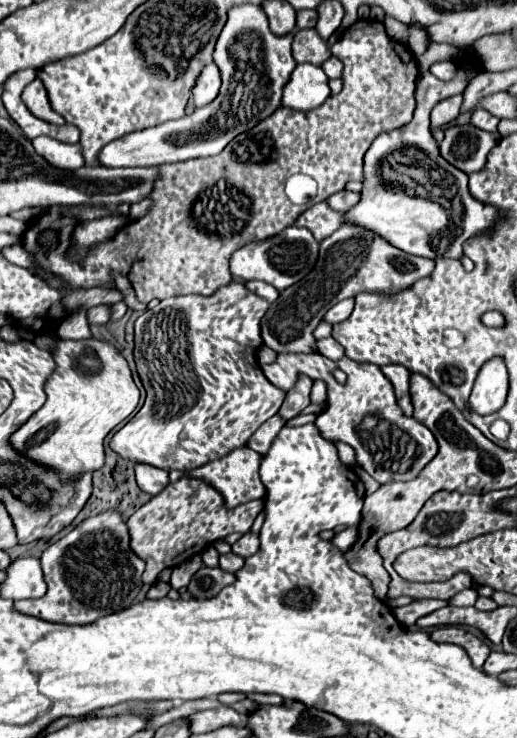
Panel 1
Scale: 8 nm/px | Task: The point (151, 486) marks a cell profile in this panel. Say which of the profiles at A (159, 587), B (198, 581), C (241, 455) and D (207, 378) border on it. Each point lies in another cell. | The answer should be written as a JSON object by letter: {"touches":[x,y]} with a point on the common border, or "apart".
{"A":"apart","B":"apart","C":"apart","D":{"touches":[152,466]}}

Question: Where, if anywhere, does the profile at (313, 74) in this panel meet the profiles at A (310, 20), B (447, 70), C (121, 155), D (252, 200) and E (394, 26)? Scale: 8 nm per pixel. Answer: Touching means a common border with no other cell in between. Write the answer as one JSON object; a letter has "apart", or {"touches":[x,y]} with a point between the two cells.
{"A":"apart","B":"apart","C":{"touches":[286,84]},"D":{"touches":[306,110]},"E":"apart"}

